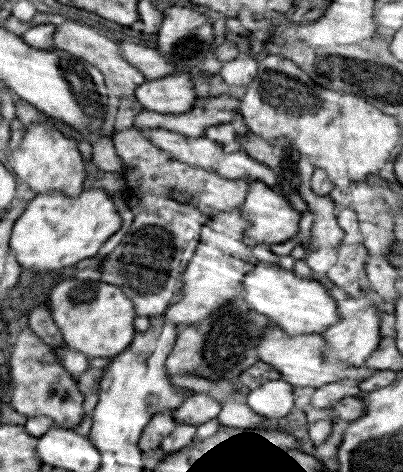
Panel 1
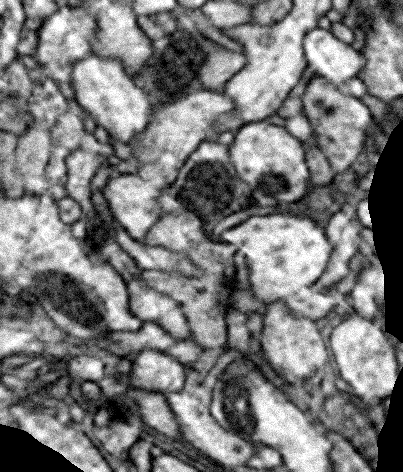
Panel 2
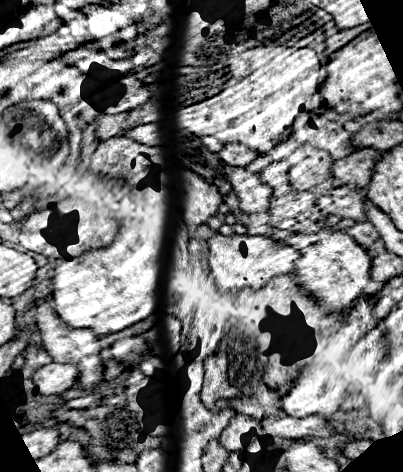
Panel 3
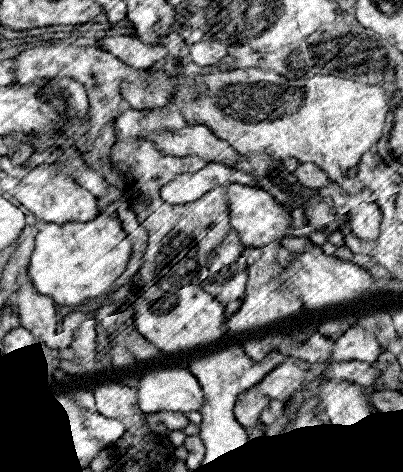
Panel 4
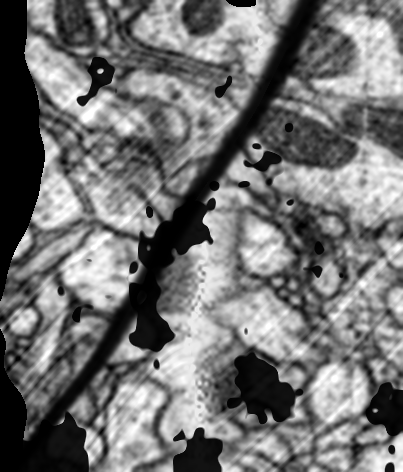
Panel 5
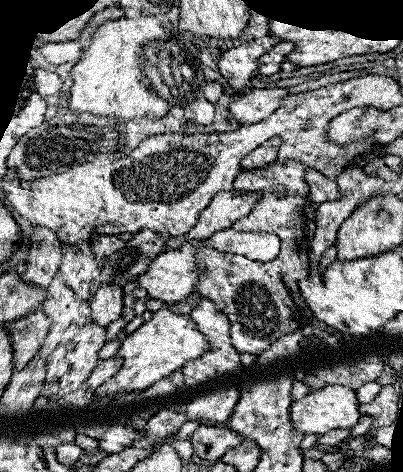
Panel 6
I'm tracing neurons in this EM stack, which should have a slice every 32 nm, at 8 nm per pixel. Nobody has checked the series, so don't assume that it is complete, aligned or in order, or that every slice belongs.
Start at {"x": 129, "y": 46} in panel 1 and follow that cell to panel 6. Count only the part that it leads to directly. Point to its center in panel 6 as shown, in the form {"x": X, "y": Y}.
{"x": 253, "y": 108}

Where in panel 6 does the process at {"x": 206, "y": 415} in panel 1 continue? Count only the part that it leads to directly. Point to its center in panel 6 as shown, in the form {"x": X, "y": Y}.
{"x": 207, "y": 444}

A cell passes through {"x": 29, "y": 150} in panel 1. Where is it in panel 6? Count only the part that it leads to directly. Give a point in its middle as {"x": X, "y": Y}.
{"x": 379, "y": 225}

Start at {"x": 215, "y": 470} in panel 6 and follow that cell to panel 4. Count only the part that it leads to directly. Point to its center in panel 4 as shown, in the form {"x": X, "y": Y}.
{"x": 276, "y": 410}

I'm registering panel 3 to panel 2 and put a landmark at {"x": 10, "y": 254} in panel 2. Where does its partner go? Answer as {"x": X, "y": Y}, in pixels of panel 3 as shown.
{"x": 266, "y": 72}

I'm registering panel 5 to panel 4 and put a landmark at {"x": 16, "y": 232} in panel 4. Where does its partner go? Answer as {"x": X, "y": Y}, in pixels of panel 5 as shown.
{"x": 69, "y": 223}

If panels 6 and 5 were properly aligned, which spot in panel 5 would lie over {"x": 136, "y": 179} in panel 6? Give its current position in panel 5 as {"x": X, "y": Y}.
{"x": 330, "y": 146}

